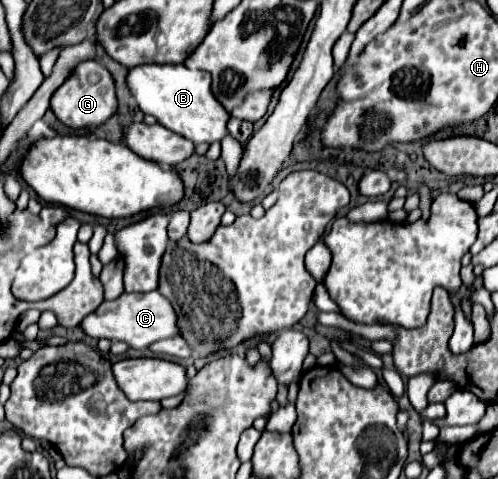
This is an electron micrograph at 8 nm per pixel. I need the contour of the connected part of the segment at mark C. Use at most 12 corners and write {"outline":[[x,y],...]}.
{"outline":[[156,290],[124,292],[80,322],[86,336],[146,348],[178,336]]}

